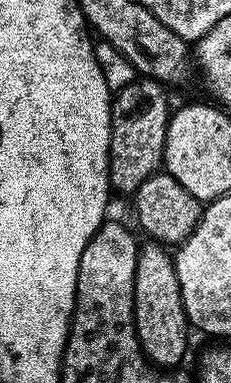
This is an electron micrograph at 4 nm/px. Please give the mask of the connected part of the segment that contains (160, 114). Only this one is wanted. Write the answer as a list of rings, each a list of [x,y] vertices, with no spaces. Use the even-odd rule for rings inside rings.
[[[134,78],[129,85],[112,97],[113,125],[109,139],[109,186],[114,193],[122,192],[125,198],[132,197],[133,193],[139,190],[139,186],[143,186],[143,182],[147,182],[147,178],[154,176],[162,167],[167,126],[171,115],[169,96],[165,92],[168,92],[166,85],[159,80]]]

